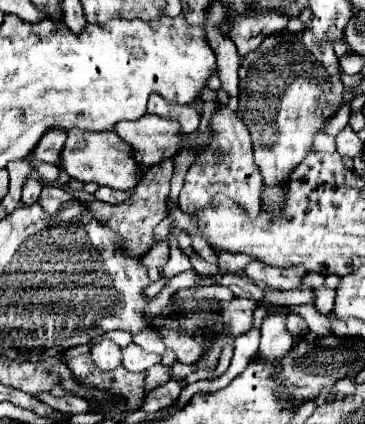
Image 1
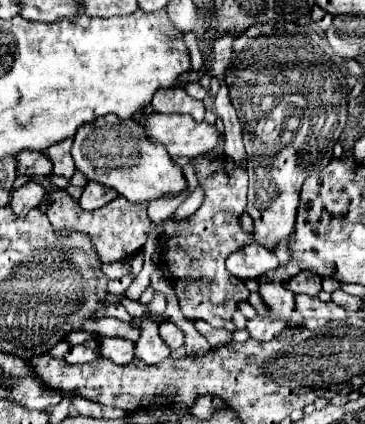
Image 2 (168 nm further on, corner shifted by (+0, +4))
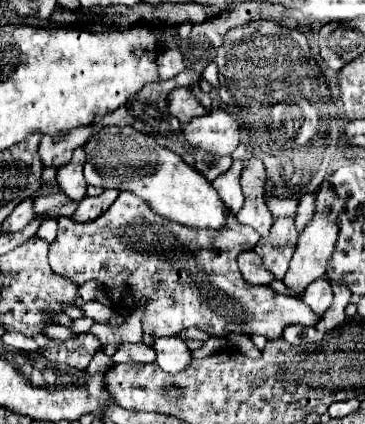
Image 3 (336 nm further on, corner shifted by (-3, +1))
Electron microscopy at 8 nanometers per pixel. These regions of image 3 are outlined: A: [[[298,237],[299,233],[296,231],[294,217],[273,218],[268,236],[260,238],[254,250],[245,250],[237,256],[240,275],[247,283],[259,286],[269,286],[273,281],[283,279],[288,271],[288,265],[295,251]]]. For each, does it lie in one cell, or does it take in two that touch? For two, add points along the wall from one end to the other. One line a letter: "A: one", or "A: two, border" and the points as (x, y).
A: two, border (254, 249), (262, 258), (263, 265), (275, 279)

